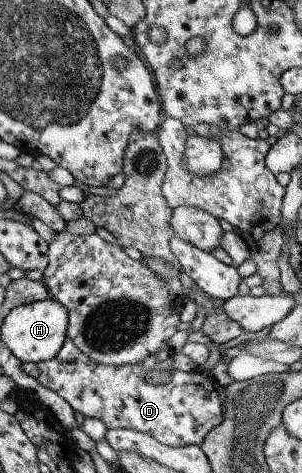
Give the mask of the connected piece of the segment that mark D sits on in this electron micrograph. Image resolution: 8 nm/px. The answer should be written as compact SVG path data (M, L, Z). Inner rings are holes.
M65 337L61 351L54 359L37 364L41 371L37 380L43 387L61 396L74 412L79 411L85 418L103 421L108 430L129 429L147 433L156 441L170 447L200 447L205 435L223 421L224 409L217 384L205 371L196 369L184 373L174 369L173 363L172 353L166 349L149 355L135 365L95 363L81 349L77 349L69 337ZM151 367L172 369L171 381L165 385L145 383L143 375Z

